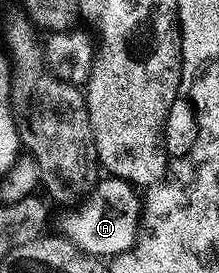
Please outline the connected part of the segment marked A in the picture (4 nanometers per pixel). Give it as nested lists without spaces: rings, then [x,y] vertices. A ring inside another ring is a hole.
[[[102,177],[102,180],[97,183],[98,180],[89,188],[86,198],[77,206],[77,209],[67,210],[70,212],[63,217],[60,231],[65,238],[76,244],[84,253],[99,257],[113,257],[129,251],[133,247],[138,236],[138,225],[142,221],[143,200],[134,184],[125,183],[123,179]]]

